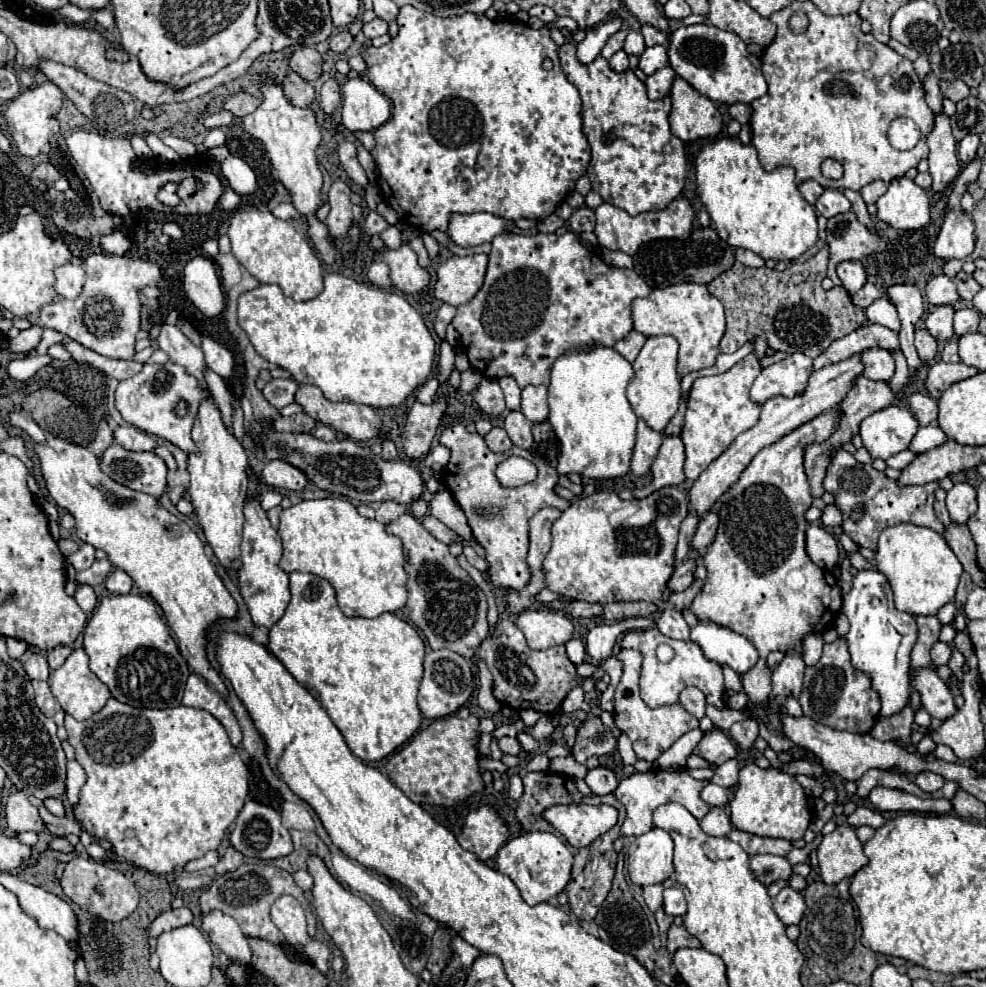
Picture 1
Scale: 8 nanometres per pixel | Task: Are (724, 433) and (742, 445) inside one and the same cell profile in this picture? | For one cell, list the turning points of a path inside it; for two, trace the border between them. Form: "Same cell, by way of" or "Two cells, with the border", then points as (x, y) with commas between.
Two cells, with the border (694, 481), (699, 478), (711, 462), (714, 462), (729, 448), (737, 436), (740, 436), (743, 432), (757, 424), (762, 405)

